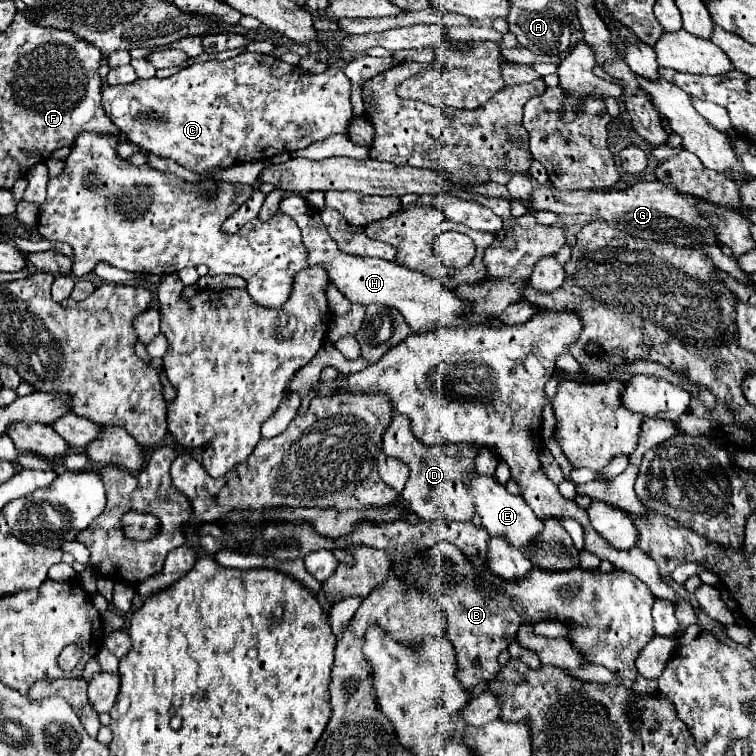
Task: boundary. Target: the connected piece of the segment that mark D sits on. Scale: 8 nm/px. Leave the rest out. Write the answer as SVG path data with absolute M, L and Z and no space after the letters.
M395 414L387 432L383 434L383 452L403 460L411 474L401 493L402 498L423 520L471 520L475 514L475 504L465 486L465 474L475 472L475 456L479 454L479 444L433 444L427 446L419 442L411 432L411 420L403 414Z

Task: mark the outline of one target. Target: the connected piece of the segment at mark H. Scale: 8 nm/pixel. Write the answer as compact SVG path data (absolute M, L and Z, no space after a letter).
M285 196L281 200L281 212L287 214L297 222L301 228L301 240L307 248L307 264L315 266L321 264L327 272L329 282L345 296L351 304L383 304L389 308L397 308L405 322L411 326L413 332L431 332L431 326L461 326L463 324L463 302L455 298L451 290L445 290L439 286L437 280L423 276L421 272L407 270L403 266L397 266L395 262L377 260L377 258L361 258L345 254L337 248L337 242L327 234L325 224L319 218L317 208L309 208L301 196Z

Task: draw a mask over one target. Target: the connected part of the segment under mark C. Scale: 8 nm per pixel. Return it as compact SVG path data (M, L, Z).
M243 52L231 60L209 60L203 64L193 64L189 68L179 70L177 74L169 76L169 78L151 78L151 80L135 80L133 84L127 86L107 86L101 92L103 100L103 110L105 114L111 118L111 122L127 136L131 138L131 142L135 142L137 146L143 146L143 150L151 150L153 154L159 154L161 158L171 158L175 162L179 162L181 166L185 166L187 170L193 172L213 172L213 170L221 170L221 168L229 168L235 164L243 164L243 162L253 162L253 160L269 160L275 154L283 154L283 152L295 152L299 148L307 148L313 142L325 140L331 134L349 134L349 126L353 120L353 110L351 110L351 82L349 78L343 74L341 68L337 66L329 66L323 74L309 74L299 66L287 64L275 56L269 54L259 54L259 52Z

